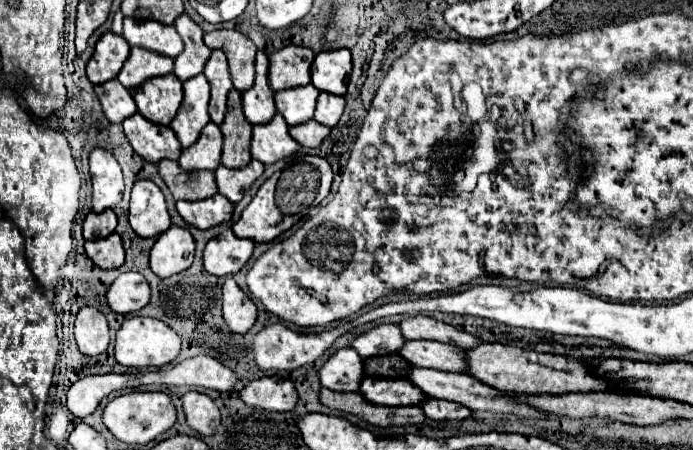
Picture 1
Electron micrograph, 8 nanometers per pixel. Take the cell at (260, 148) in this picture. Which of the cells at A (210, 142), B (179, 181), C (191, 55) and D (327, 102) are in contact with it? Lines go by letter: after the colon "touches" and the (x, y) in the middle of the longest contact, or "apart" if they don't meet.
A: apart
B: apart
C: apart
D: apart

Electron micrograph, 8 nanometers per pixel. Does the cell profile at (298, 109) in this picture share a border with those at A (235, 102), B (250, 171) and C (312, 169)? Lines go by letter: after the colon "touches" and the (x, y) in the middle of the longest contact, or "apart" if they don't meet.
A: apart
B: apart
C: apart

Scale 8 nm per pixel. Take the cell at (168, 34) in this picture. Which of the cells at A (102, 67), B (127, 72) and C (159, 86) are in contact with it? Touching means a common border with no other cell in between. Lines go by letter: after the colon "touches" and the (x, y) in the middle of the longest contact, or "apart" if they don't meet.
A: touches (126, 40)
B: touches (152, 50)
C: apart

